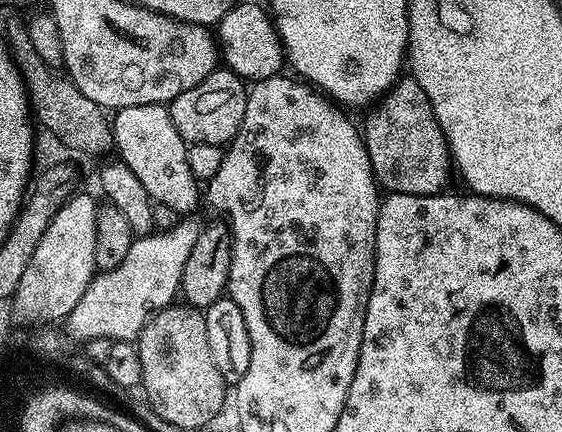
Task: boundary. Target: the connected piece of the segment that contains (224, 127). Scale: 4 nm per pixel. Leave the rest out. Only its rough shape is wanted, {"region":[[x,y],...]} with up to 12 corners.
{"region":[[219,67],[169,102],[190,145],[233,141],[243,78]]}

